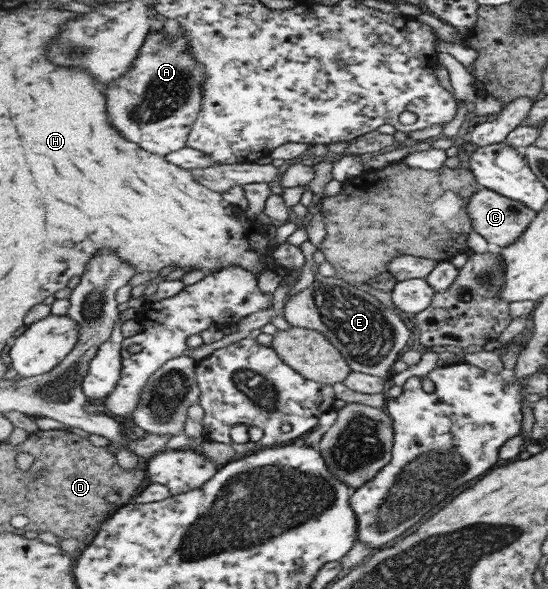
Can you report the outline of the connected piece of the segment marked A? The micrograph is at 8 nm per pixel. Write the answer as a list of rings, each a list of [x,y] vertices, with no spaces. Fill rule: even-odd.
[[[180,26],[178,30],[181,36],[170,38],[165,38],[162,30],[151,32],[129,73],[113,80],[105,92],[109,120],[121,136],[163,157],[186,148],[193,124],[199,119],[203,83],[207,81],[207,66],[193,56],[187,32]]]

